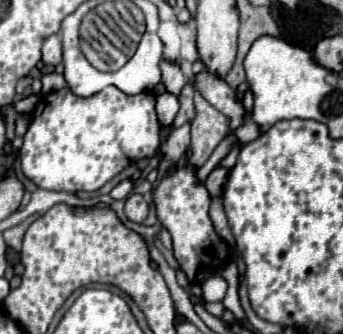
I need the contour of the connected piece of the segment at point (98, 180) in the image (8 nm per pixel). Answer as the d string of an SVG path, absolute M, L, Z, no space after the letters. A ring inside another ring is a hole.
M107 86L89 98L81 98L63 88L45 94L35 106L19 150L21 170L25 178L45 190L95 192L117 176L129 160L153 156L159 148L159 130L155 96L149 92L129 96Z

